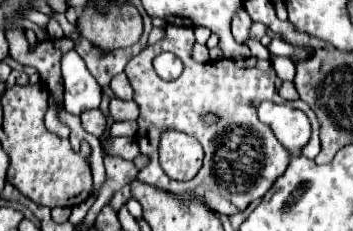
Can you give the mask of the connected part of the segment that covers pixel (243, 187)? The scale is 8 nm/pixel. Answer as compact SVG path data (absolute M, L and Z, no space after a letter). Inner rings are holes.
M167 25L167 35L163 41L145 47L137 57L133 57L125 75L135 91L133 101L139 105L139 131L137 143L141 153L151 157L151 163L141 169L143 173L159 173L165 175L159 165L159 139L165 131L183 131L201 141L205 149L203 169L191 181L175 181L171 179L171 191L181 193L193 189L201 193L211 209L223 215L235 215L247 209L249 203L261 199L273 181L285 173L289 155L275 139L273 131L257 119L257 105L261 101L289 103L279 95L281 79L277 77L271 61L261 61L255 57L249 59L219 59L209 63L195 63L191 59L191 49L196 42L193 29ZM163 51L175 53L183 61L183 73L173 81L163 81L151 65L151 59ZM213 111L221 117L217 125L205 127L199 119L201 113Z

